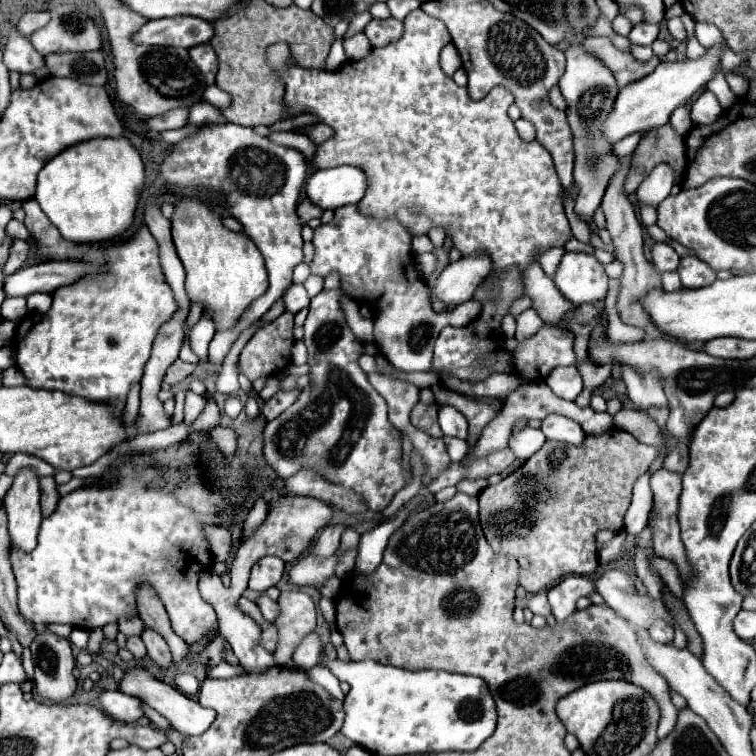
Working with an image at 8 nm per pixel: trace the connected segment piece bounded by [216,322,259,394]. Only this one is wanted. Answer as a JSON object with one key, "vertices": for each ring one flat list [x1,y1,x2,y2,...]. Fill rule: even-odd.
{"vertices":[[255,322,249,330,245,330,245,332,237,338,237,342,231,346,229,354,225,356,225,360,223,360,223,370,221,370,221,374,219,374,219,380,216,381,216,390,219,390,219,392,223,392,223,394,235,394,235,392,241,392,239,382,237,382,235,362,237,362,241,350,243,350,245,342,257,332,257,328,259,328,259,322]]}

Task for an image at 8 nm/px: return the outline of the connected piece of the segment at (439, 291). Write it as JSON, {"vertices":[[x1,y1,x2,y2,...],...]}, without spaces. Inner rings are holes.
{"vertices":[[487,256,461,258,455,264,449,264,437,282,429,288,431,298,441,300,445,306,457,306,473,298,477,286,491,272,491,262]]}

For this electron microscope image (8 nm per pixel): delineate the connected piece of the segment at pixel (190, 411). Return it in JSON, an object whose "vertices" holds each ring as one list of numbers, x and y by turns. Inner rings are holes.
{"vertices":[[187,390,187,398,185,398,185,420,183,422,187,426,191,426,197,420,197,416,203,412,205,404,207,404,207,400,203,396,197,396,191,390]]}

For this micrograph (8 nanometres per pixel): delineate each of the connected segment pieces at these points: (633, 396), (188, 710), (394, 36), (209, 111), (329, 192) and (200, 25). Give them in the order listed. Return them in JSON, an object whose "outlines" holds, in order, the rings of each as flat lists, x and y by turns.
{"outlines":[[[623,366,621,372,623,372,623,380,627,384,629,400,639,410,649,410,649,406,667,406,667,398,663,394,663,388,653,374,643,376,629,366]],[[131,668,129,672,125,672,123,678,121,678,121,682,119,682,119,690,121,690,123,694,133,694,133,696,137,696,139,700,143,700,147,706,151,706,151,708,157,710,161,716,165,716,165,718,171,722,171,726,173,726,175,730,179,730,181,734,191,734,191,736,193,736,193,734,201,734,201,732,205,732,205,730,211,726,211,722,215,720,215,712,213,712,213,710,199,706,199,702,187,698,187,696,181,694,177,688,173,688,173,686,169,686,169,684,165,684,165,682,161,682,161,680,157,680,157,678,153,678,145,668]],[[373,18,365,26,363,32,369,38,371,46,385,46,385,44,391,44,391,42,401,38,401,34,403,34,403,22,399,22,395,18,387,18,387,20]],[[201,102,201,104,191,108,189,122,195,122,195,124,205,124,205,122,207,124,227,124,227,120,221,116,221,112,207,102]],[[337,166,315,170,305,182,307,200,323,210,337,210,347,204,357,204,365,194,367,178,355,166]],[[175,16,161,20,147,20,135,34,133,42,155,44,155,46,175,46,191,48,213,38,213,26,201,18]]]}

